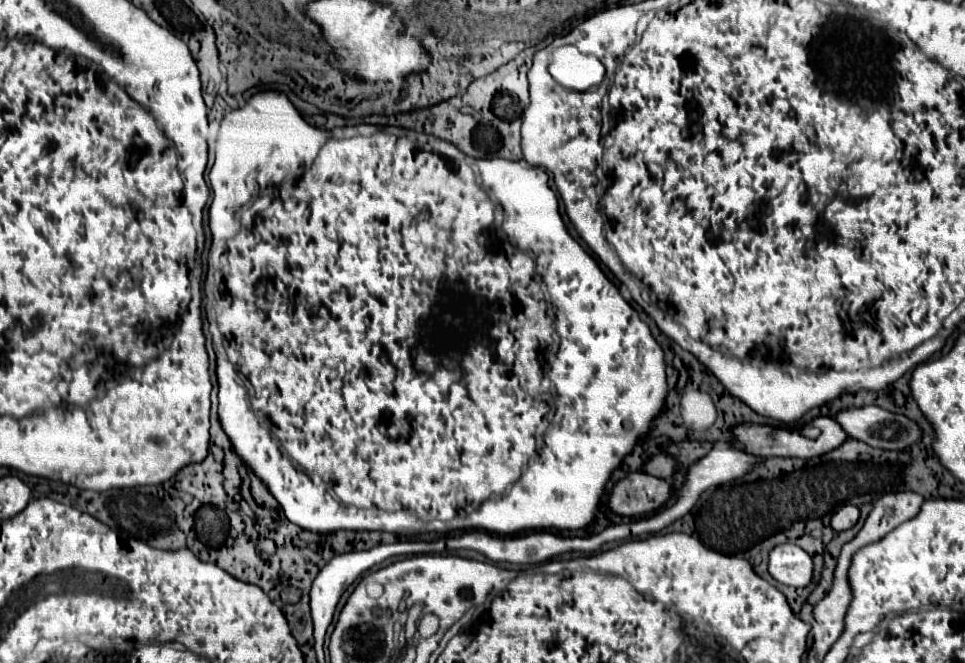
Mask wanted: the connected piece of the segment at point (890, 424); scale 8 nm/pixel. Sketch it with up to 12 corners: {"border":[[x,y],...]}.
{"border":[[875,405],[833,419],[875,449],[905,449],[921,439],[911,419]]}

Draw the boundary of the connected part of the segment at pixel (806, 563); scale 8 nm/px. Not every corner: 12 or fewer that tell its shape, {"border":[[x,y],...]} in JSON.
{"border":[[797,545],[769,553],[769,573],[789,587],[811,581],[813,561]]}

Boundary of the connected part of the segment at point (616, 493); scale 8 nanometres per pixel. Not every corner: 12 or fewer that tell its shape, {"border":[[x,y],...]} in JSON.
{"border":[[637,471],[613,485],[609,509],[643,515],[669,499],[667,481]]}

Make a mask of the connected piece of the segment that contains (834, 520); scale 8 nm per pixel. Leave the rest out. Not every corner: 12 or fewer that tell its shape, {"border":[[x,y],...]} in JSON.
{"border":[[845,505],[831,517],[835,533],[853,527],[859,509]]}

